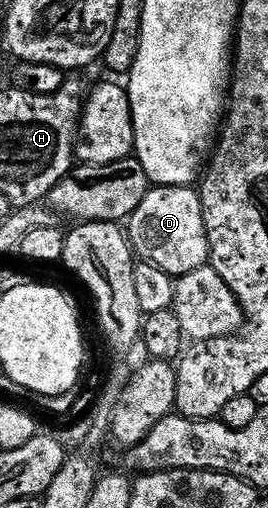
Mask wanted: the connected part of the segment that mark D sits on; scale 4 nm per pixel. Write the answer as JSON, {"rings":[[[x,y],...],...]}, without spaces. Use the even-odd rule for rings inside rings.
{"rings":[[[152,186],[147,196],[125,220],[127,241],[142,262],[151,263],[168,277],[178,277],[204,266],[209,259],[207,231],[203,227],[203,206],[194,186]]]}

